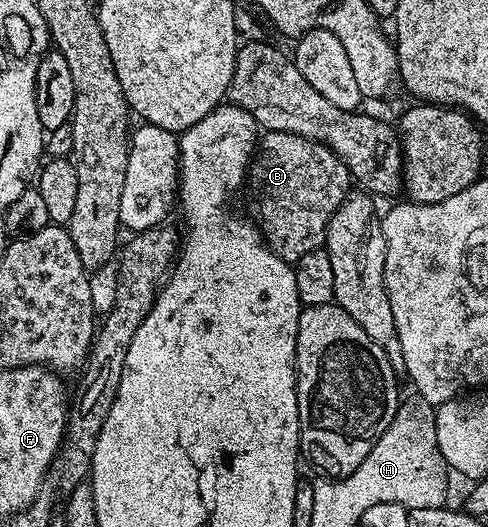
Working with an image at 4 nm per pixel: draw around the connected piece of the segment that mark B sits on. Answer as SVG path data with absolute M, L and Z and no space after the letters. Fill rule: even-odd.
M272 130L261 135L250 160L248 190L249 186L250 198L254 201L253 217L261 229L266 245L276 256L293 264L307 252L325 247L328 226L340 204L344 204L351 193L352 179L349 168L323 142L313 142L304 136Z

